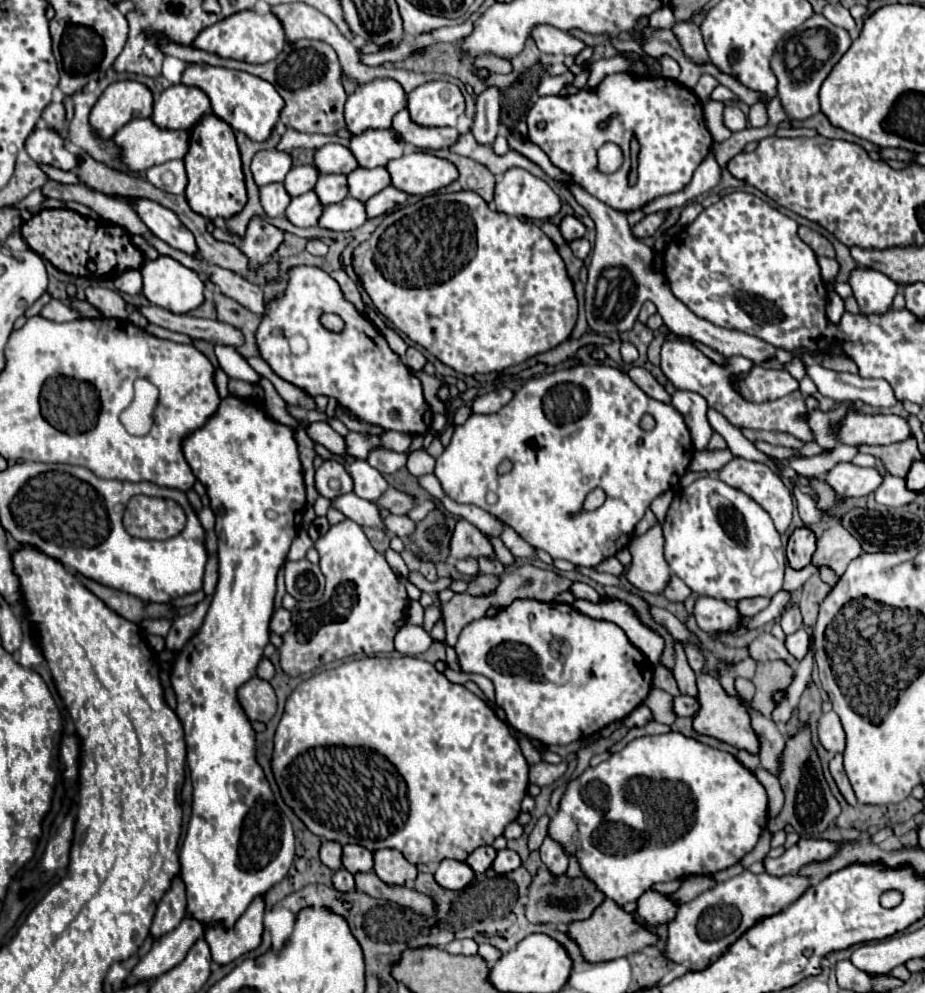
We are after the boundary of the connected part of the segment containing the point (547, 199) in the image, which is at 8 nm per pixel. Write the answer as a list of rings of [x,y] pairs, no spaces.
[[[511,168],[495,186],[497,210],[531,220],[547,220],[561,210],[559,196],[551,186],[527,170]]]

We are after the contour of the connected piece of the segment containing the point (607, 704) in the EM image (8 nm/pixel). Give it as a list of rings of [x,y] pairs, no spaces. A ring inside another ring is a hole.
[[[513,602],[513,606],[507,606],[505,610],[501,610],[497,616],[493,618],[479,618],[477,622],[471,622],[469,626],[465,626],[465,630],[461,632],[461,638],[455,646],[455,652],[457,652],[457,658],[459,658],[459,666],[463,672],[475,672],[475,674],[483,674],[487,676],[493,686],[495,686],[495,702],[499,708],[503,708],[509,724],[533,738],[533,740],[539,740],[543,744],[571,744],[571,742],[577,742],[585,736],[591,736],[595,732],[599,732],[601,728],[605,728],[607,724],[611,722],[617,722],[617,720],[623,720],[627,718],[629,712],[633,712],[643,700],[645,696],[649,694],[651,690],[651,678],[653,678],[653,670],[651,670],[651,664],[645,660],[645,656],[641,654],[641,650],[637,650],[627,634],[613,622],[605,622],[605,620],[593,620],[581,612],[577,612],[575,608],[571,608],[569,604],[557,604],[557,602],[551,602],[551,604],[545,604],[545,602]]]

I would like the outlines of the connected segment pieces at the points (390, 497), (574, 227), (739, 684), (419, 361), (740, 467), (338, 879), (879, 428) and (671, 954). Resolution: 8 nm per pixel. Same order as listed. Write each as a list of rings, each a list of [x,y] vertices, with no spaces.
[[[389,488],[385,494],[381,494],[379,500],[375,500],[375,506],[385,508],[391,514],[407,514],[415,506],[415,500],[411,496],[407,496],[405,492]]]
[[[565,216],[559,228],[561,228],[561,234],[565,236],[567,242],[571,242],[575,238],[583,238],[583,234],[585,234],[583,222],[579,218],[575,218],[575,216]]]
[[[737,678],[737,680],[735,680],[735,690],[737,690],[737,694],[739,694],[743,700],[747,700],[747,702],[751,702],[751,700],[753,700],[755,686],[753,686],[753,682],[751,682],[751,680]]]
[[[407,348],[407,354],[405,354],[405,362],[411,370],[423,370],[425,366],[425,356],[417,350],[417,348]]]
[[[733,458],[727,466],[721,468],[721,480],[737,490],[743,490],[749,494],[761,508],[769,512],[773,518],[773,524],[777,526],[777,532],[785,532],[787,526],[791,524],[791,514],[793,514],[793,500],[791,500],[791,490],[783,484],[781,476],[777,476],[771,468],[759,462],[749,462],[745,458]]]
[[[339,868],[335,874],[333,874],[333,886],[341,892],[349,892],[355,888],[355,880],[353,880],[353,874],[345,868]]]
[[[849,410],[847,416],[837,424],[835,436],[841,444],[861,446],[861,444],[893,444],[909,438],[909,424],[899,416],[883,414],[861,414]]]
[[[743,870],[739,876],[733,876],[725,882],[719,882],[715,888],[705,890],[703,894],[699,894],[693,902],[681,904],[681,910],[677,914],[677,918],[669,924],[669,936],[667,936],[667,944],[663,948],[663,954],[669,962],[675,964],[683,964],[683,962],[691,962],[689,970],[705,970],[707,966],[711,966],[713,960],[717,960],[719,956],[723,956],[731,944],[737,942],[737,938],[741,938],[753,924],[761,922],[767,916],[779,914],[781,910],[785,910],[789,904],[793,904],[811,884],[811,878],[801,876],[801,874],[785,874],[785,876],[771,876],[771,874],[753,874],[749,870]]]

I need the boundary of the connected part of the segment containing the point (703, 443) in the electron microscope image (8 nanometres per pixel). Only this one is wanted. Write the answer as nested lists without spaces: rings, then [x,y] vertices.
[[[677,390],[673,394],[671,404],[683,416],[683,420],[685,420],[685,424],[689,428],[695,450],[705,450],[709,440],[711,440],[711,434],[713,434],[713,428],[709,426],[707,416],[705,416],[707,414],[705,398],[701,398],[695,392],[679,392]]]

